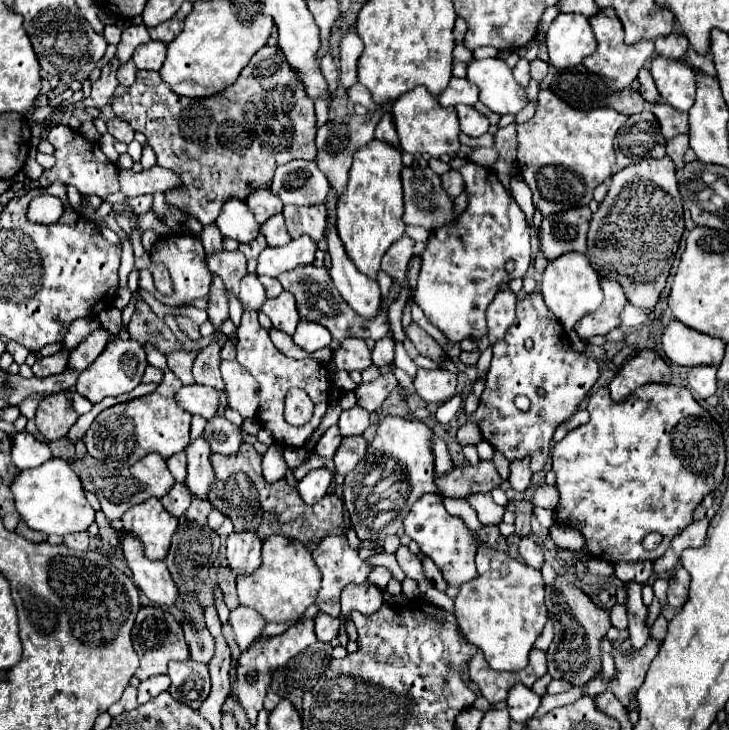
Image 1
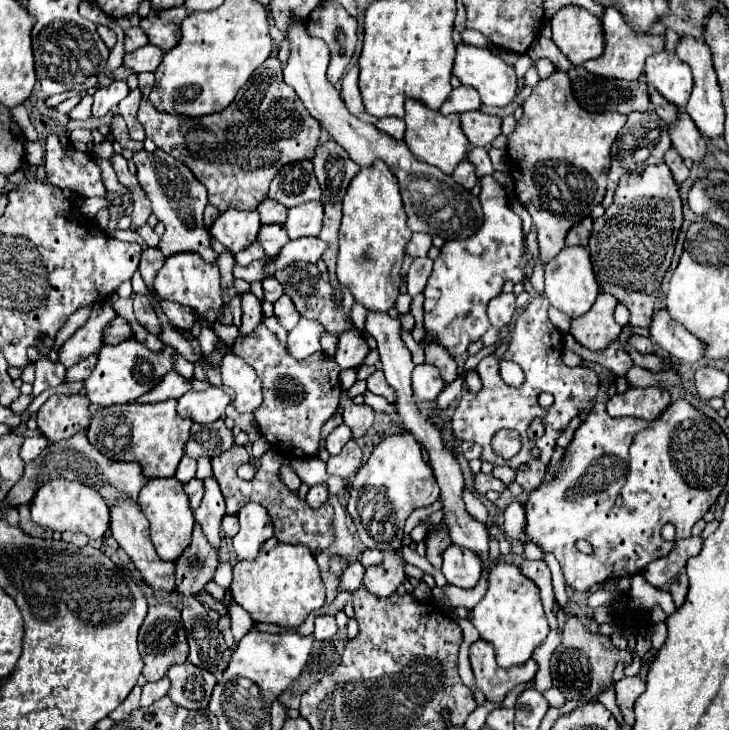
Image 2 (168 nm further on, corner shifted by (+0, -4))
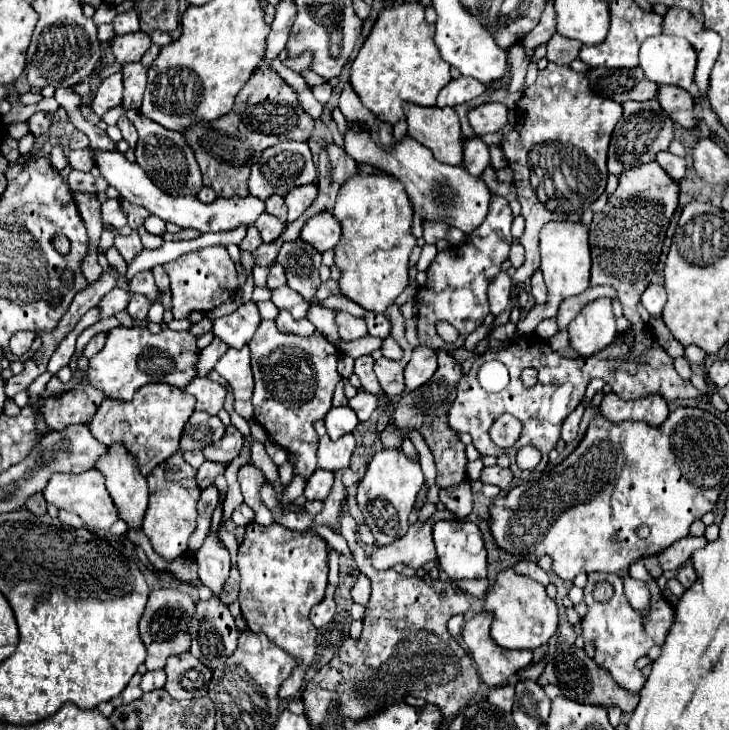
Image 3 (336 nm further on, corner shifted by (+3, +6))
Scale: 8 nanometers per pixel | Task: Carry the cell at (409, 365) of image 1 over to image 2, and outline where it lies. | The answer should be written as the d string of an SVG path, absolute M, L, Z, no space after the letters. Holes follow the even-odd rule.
M373 163L373 167L365 167L365 171L359 171L343 197L343 221L339 227L339 253L337 253L337 279L341 285L345 285L357 303L361 303L365 309L387 313L397 301L399 295L399 271L401 263L405 259L405 245L411 239L411 231L405 225L405 209L401 203L399 187L395 175L385 167L385 163Z

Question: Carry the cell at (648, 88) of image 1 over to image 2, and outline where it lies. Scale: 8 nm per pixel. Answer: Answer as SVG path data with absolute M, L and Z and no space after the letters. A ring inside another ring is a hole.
M651 89L649 99L651 99L651 105L653 105L653 111L655 111L661 119L665 119L665 123L671 123L671 121L677 119L677 107L673 107L663 95L659 95L657 91Z

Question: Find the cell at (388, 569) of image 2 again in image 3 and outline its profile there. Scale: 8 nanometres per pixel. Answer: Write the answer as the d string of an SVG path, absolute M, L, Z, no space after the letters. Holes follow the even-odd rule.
M416 521L410 525L408 533L384 547L372 551L372 565L380 571L390 569L398 563L420 569L424 563L436 559L436 549L432 541L432 521Z

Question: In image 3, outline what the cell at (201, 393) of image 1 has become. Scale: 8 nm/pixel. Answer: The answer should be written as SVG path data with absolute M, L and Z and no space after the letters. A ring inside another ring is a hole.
M196 377L188 387L184 387L184 391L196 397L196 409L202 409L210 415L218 415L224 407L226 389L208 377Z

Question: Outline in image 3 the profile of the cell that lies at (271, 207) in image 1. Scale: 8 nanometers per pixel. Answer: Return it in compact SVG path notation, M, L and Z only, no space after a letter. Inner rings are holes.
M274 195L274 197L268 197L266 199L266 213L278 217L282 223L286 223L286 203L280 195Z

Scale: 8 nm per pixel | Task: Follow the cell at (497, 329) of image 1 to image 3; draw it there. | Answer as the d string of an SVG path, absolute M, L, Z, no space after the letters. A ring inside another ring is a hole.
M502 271L498 277L494 277L494 281L488 287L488 301L490 301L490 313L500 315L508 303L510 303L510 277Z

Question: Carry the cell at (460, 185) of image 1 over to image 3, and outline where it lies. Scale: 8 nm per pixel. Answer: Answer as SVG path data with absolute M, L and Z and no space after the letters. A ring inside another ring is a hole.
M472 137L466 141L464 145L464 165L466 171L480 177L482 171L488 167L490 163L490 151L488 145L480 139L480 137Z

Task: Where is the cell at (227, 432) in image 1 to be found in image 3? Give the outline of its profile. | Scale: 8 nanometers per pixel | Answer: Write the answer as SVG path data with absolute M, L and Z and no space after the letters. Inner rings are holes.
M194 411L192 417L188 419L182 439L180 439L180 449L198 449L198 441L208 445L218 441L224 435L224 423L218 417L212 417L202 411Z

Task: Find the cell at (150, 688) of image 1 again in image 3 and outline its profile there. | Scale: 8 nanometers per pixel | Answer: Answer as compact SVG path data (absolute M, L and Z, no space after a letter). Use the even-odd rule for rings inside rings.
M160 669L160 671L148 671L142 675L142 691L154 691L154 689L162 689L166 683L166 673Z

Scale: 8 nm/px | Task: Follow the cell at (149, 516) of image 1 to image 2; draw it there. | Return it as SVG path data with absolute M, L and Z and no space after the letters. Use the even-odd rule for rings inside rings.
M175 477L149 479L147 485L141 489L137 503L151 523L151 541L157 555L165 561L175 561L181 555L181 551L189 545L191 531L195 525L193 511L189 509L189 499L183 491L183 485Z

